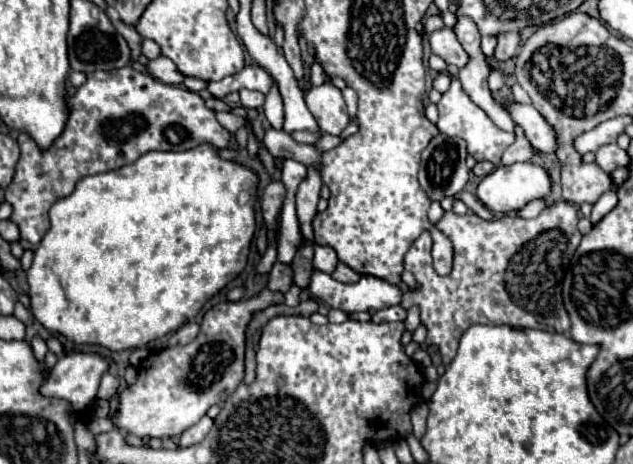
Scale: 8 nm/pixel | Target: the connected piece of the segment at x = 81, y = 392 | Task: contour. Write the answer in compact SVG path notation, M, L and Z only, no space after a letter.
M68 353L68 355L60 357L58 363L50 369L46 381L40 385L40 393L44 397L64 399L70 403L70 409L74 413L82 413L94 403L96 391L100 385L100 377L106 369L108 369L108 363L96 353Z

